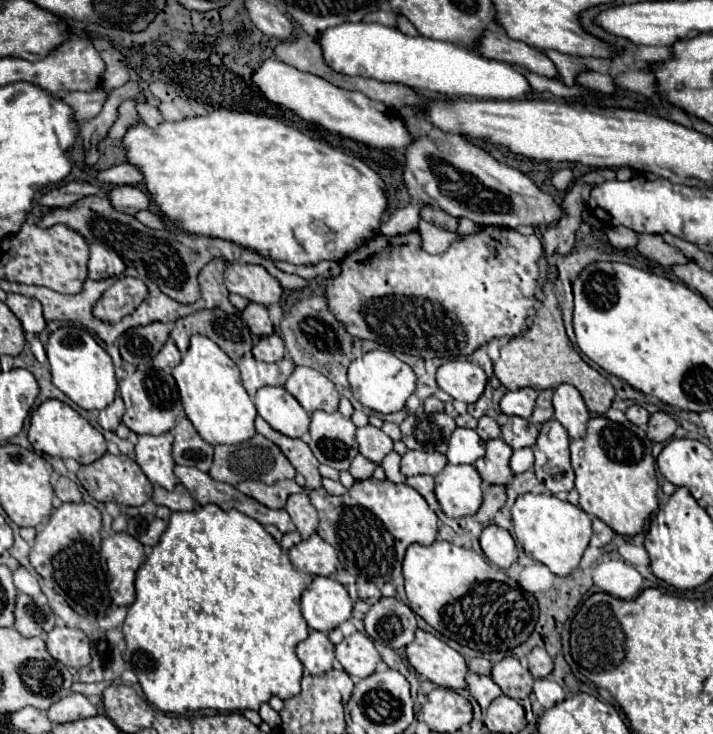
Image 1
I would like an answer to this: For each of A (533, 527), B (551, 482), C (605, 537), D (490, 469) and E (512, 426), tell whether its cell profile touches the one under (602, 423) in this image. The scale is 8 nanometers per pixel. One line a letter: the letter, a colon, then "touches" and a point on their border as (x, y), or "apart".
A: touches (583, 510)
B: touches (571, 464)
C: touches (605, 523)
D: apart
E: apart

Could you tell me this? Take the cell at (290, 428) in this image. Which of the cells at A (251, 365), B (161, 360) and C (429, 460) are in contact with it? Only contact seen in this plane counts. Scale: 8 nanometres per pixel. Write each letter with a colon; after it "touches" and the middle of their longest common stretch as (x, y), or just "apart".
A: touches (267, 385)
B: apart
C: apart

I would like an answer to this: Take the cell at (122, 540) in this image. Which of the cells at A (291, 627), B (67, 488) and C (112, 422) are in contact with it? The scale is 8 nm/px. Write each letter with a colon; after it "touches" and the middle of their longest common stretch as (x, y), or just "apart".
A: touches (134, 580)
B: apart
C: apart

